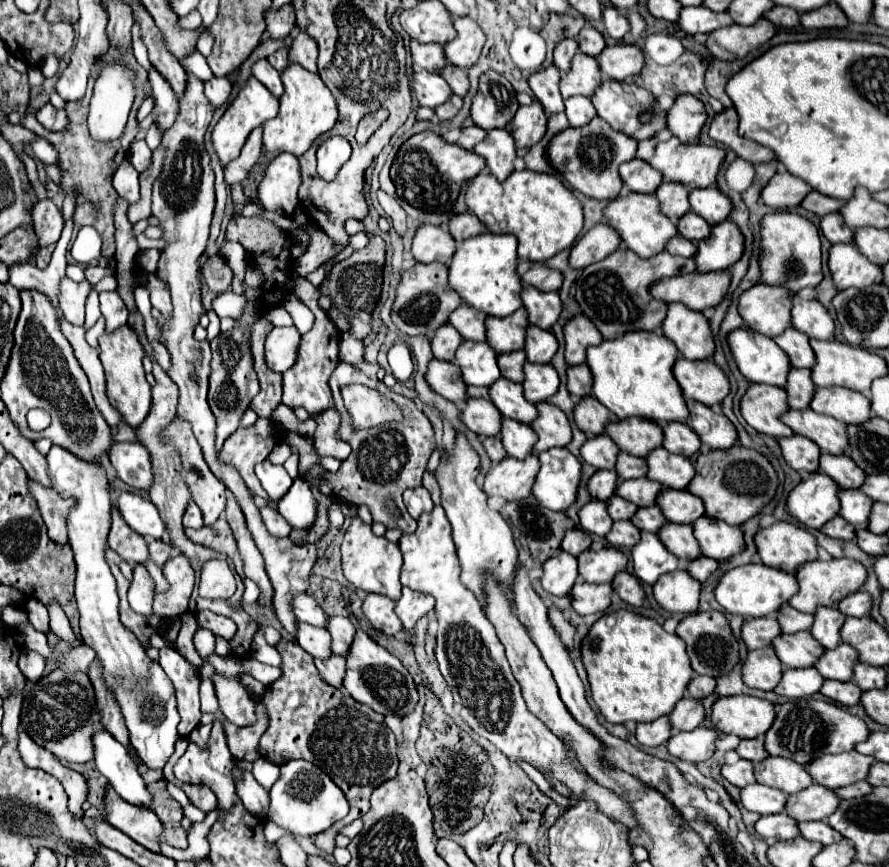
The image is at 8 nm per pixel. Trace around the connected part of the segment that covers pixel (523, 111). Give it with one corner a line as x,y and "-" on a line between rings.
533,101
531,105
519,107
513,121
509,121
505,129
509,129
509,133
515,137
519,149
533,147
543,139
547,129
547,115
543,111
543,105
539,101

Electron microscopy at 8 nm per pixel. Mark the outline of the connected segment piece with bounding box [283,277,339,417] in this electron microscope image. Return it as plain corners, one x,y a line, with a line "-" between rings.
297,277
291,283
291,291
293,291
295,297
299,297
315,313
315,325
313,325
313,329
307,335
301,337
299,361
289,371
283,373
283,403
287,407
291,407
291,409
303,407
303,409
309,411
309,415
317,417
325,409
333,407
333,397
331,397
331,389
329,389
329,377
331,377
333,369
339,365
339,357
337,357
339,333
337,333
337,327
329,321
327,313
317,305
317,299
321,295
317,287
313,287
307,279

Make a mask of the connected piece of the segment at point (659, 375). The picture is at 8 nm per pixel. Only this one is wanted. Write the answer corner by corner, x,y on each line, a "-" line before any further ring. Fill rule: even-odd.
631,331
623,337
603,341
597,347
589,347
587,363
593,373
593,395
619,419
643,417
659,425
667,425
671,421
687,423
689,409
673,375
677,357
679,351
673,341
653,331

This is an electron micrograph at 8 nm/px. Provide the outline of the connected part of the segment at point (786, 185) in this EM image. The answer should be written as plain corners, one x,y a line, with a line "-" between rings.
775,173
769,181
769,185
761,191
761,199
765,205
775,207
775,209
791,209
801,205
805,195
811,191
811,187
803,181
797,179
791,173

